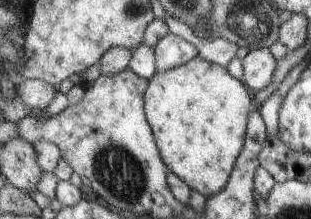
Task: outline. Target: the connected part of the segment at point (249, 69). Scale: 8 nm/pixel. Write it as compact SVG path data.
M269 47L253 49L244 58L244 82L255 91L267 88L277 72L278 60L271 54Z

